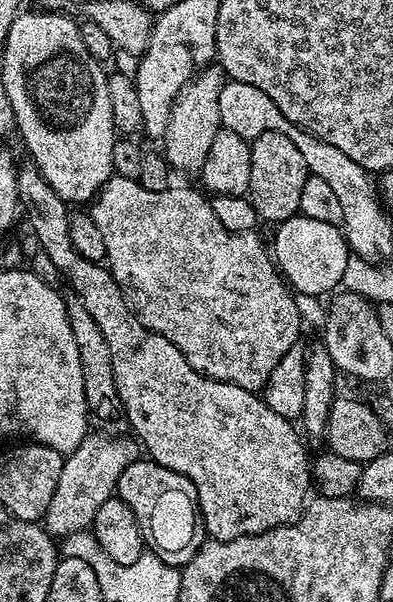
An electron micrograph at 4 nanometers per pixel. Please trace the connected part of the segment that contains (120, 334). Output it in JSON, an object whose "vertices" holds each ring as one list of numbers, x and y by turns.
{"vertices":[[25,163,19,166,18,191,26,217,28,213,28,225,40,244,39,252,46,254,50,263,54,263,65,282,68,280,68,285,72,288,69,290,79,297,82,307,90,311,94,323,98,323,110,346,114,387,118,391,118,399,122,399,124,415,128,418,135,440,151,460,192,480,198,491,200,519,205,534,213,541,229,541,255,533,265,533,297,521,309,500,312,485,310,453,304,450,305,442,297,426,282,419,282,415,277,415,275,411,270,411,263,396,257,395,253,390,243,389,234,383,216,381,194,371,194,367,186,363,186,355,182,355,182,351,178,351,178,347,174,347,170,339,145,327,132,313,132,308,126,303,111,271,101,262,86,259,78,255,78,251,74,251,74,243,70,240,69,202,57,195,54,187,46,183,35,165]]}

